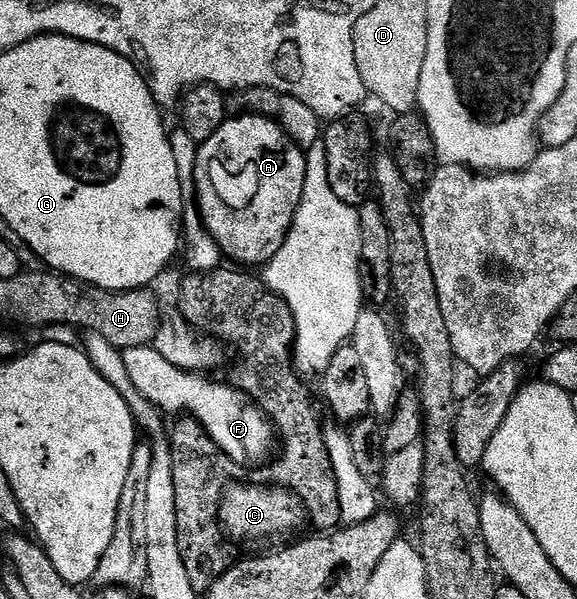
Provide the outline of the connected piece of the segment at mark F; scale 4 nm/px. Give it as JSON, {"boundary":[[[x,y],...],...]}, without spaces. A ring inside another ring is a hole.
{"boundary":[[[152,345],[130,347],[122,351],[126,371],[134,387],[150,399],[161,414],[191,415],[208,433],[208,438],[221,454],[224,453],[236,465],[260,465],[268,457],[274,445],[274,429],[257,405],[249,402],[248,396],[231,383],[215,385],[208,375],[191,373],[158,355]]]}

